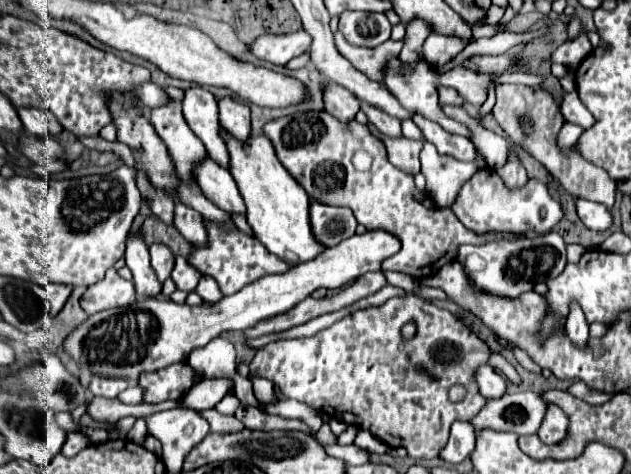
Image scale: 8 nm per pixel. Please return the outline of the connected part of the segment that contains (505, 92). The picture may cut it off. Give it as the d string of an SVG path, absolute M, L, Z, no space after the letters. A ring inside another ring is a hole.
M501 84L495 88L497 102L493 106L493 116L501 124L501 128L507 132L507 136L513 142L519 142L527 152L531 152L551 174L553 178L559 180L559 184L573 196L573 198L585 198L585 200L595 200L605 204L607 208L613 208L615 202L615 180L609 178L609 174L591 162L583 160L579 154L575 154L573 148L567 152L559 152L555 138L559 128L563 126L563 116L559 112L559 104L541 88L529 88L521 84ZM519 122L531 122L531 134L523 134L523 126Z

